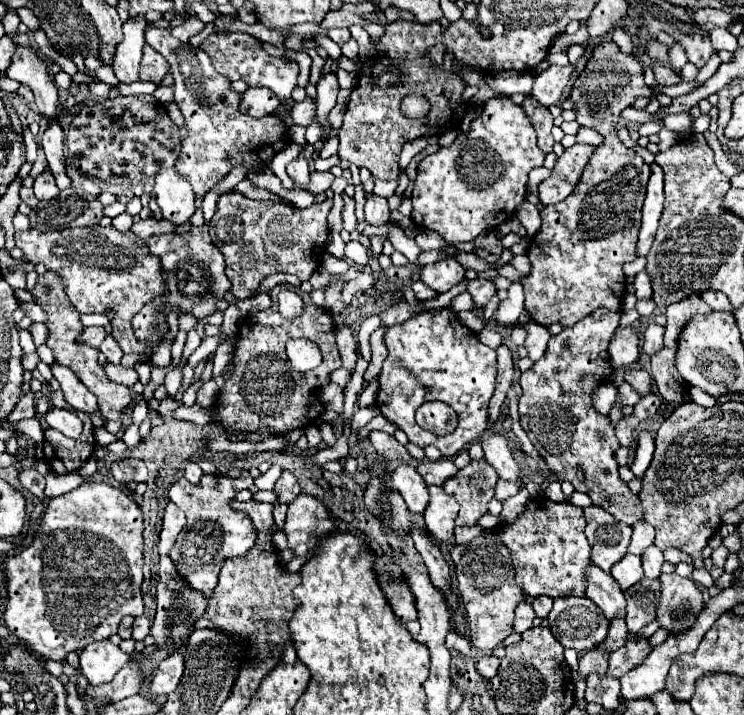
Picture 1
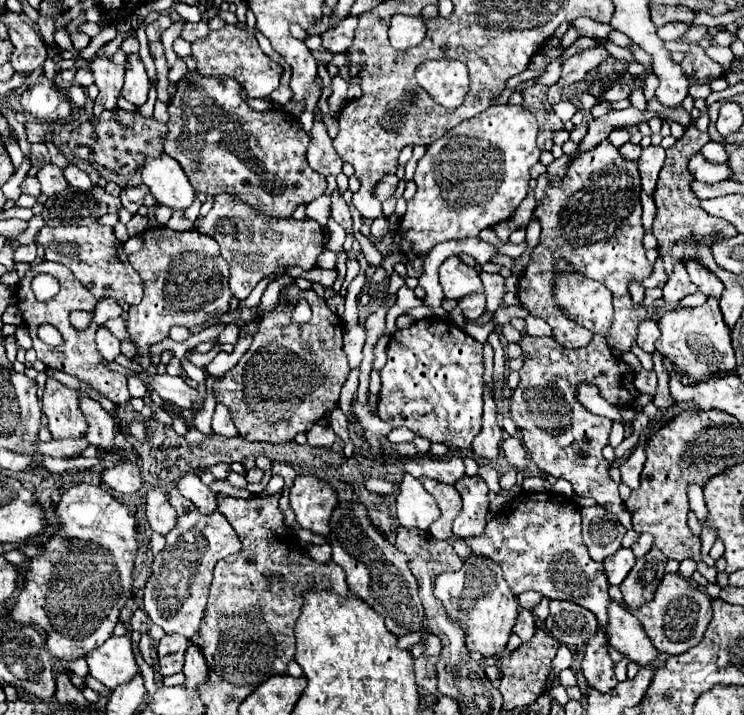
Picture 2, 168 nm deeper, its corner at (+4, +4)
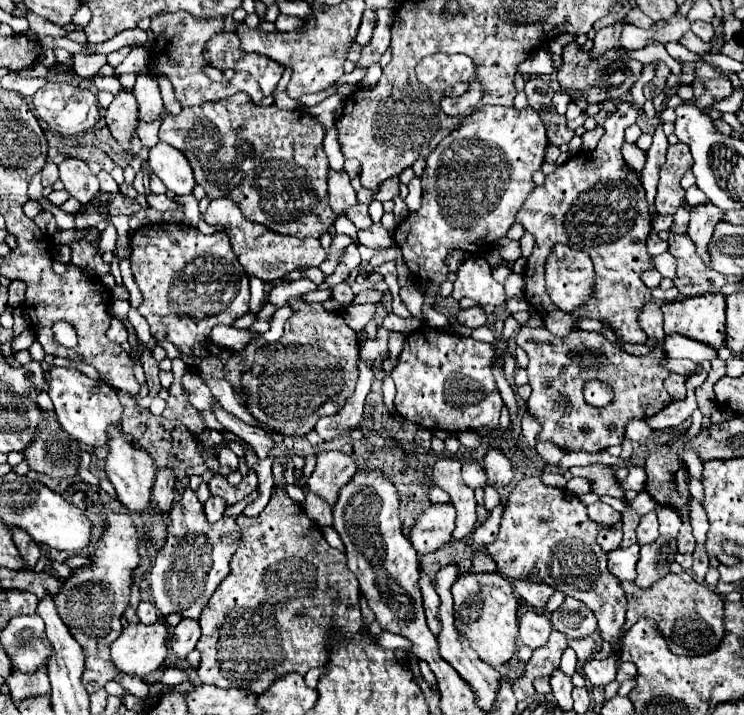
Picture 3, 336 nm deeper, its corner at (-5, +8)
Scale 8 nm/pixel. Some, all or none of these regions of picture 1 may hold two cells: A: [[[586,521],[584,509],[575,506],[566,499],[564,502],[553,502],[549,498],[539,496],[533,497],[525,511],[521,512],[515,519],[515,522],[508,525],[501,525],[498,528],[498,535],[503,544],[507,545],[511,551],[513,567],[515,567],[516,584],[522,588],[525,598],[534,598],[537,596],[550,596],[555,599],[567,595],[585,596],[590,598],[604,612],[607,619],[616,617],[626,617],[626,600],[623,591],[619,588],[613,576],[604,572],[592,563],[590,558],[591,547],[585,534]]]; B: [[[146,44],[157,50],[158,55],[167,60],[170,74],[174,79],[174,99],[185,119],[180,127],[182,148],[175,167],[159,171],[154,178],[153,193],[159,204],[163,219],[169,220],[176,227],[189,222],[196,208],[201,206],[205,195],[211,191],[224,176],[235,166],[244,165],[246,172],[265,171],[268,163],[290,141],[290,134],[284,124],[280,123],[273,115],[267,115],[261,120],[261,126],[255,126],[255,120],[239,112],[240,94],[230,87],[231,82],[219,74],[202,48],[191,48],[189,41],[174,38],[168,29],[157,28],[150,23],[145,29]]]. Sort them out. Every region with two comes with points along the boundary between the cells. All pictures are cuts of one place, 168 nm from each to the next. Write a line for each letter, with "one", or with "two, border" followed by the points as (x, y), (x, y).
A: two, border (592, 563), (585, 568), (583, 573), (585, 583), (583, 591), (586, 594)
B: two, border (174, 167), (192, 188), (197, 207)

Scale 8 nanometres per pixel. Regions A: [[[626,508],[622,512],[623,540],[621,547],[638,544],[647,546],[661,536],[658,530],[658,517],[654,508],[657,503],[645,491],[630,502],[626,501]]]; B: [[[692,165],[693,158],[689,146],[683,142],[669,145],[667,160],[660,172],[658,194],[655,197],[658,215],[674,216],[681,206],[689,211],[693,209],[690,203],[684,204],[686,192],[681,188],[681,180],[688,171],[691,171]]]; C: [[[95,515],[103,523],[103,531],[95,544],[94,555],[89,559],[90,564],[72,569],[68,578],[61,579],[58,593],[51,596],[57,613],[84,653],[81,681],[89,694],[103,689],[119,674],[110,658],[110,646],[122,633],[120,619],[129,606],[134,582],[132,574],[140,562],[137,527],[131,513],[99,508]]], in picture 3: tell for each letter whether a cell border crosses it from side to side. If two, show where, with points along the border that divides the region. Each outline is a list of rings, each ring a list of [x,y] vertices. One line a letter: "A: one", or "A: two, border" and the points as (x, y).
A: two, border (653, 511), (646, 513), (639, 520), (635, 530), (637, 542)
B: one
C: one

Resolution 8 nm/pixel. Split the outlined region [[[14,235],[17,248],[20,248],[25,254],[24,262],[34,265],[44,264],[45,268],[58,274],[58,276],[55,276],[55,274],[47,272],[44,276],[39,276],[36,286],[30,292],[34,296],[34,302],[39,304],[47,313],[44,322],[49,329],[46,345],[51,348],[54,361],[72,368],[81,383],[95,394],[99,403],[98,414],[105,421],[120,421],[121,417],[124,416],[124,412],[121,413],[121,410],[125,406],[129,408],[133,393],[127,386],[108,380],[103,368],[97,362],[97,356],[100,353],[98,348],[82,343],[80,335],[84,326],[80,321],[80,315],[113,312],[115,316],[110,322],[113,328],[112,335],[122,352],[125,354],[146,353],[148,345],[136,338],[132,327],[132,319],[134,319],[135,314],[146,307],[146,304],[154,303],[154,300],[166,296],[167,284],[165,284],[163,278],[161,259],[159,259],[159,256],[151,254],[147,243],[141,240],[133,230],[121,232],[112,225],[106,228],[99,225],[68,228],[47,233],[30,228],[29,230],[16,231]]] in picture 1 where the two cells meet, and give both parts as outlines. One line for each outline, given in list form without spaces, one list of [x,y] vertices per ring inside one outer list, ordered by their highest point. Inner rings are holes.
[[[98,225],[47,233],[30,228],[29,230],[16,231],[14,235],[17,248],[20,248],[25,254],[24,262],[34,265],[44,264],[45,268],[56,272],[62,280],[68,300],[71,301],[77,312],[80,312],[80,315],[113,312],[115,316],[110,322],[113,328],[112,335],[122,352],[125,354],[146,353],[148,345],[136,338],[132,319],[135,314],[146,307],[146,304],[154,303],[154,300],[166,296],[167,284],[163,278],[161,259],[159,256],[151,254],[147,243],[141,240],[133,230],[121,232],[112,225],[106,228]]]
[[[47,272],[44,276],[39,276],[38,279],[30,294],[34,296],[34,302],[39,304],[47,313],[46,321],[44,322],[49,329],[46,345],[48,348],[51,348],[54,361],[72,368],[75,375],[81,380],[81,383],[95,394],[99,403],[98,414],[105,421],[120,421],[121,417],[124,416],[124,412],[121,413],[121,410],[125,406],[129,408],[132,402],[133,393],[131,389],[108,380],[103,368],[97,362],[97,356],[100,353],[98,348],[82,343],[82,340],[80,340],[81,331],[83,331],[84,327],[80,321],[80,312],[77,312],[71,301],[68,300],[59,276]]]

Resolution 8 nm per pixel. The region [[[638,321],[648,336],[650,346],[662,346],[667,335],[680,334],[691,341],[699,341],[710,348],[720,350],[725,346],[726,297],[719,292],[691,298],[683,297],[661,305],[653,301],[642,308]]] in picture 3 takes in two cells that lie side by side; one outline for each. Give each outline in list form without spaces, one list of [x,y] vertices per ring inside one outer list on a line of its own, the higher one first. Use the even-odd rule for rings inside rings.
[[[711,293],[703,296],[691,296],[691,298],[679,298],[675,302],[661,304],[663,313],[663,330],[667,335],[680,334],[691,341],[699,341],[710,348],[720,350],[725,346],[726,333],[726,297],[719,293]]]
[[[656,301],[646,304],[642,308],[638,321],[645,335],[648,336],[650,346],[662,346],[662,342],[667,334],[663,330],[661,305]]]

